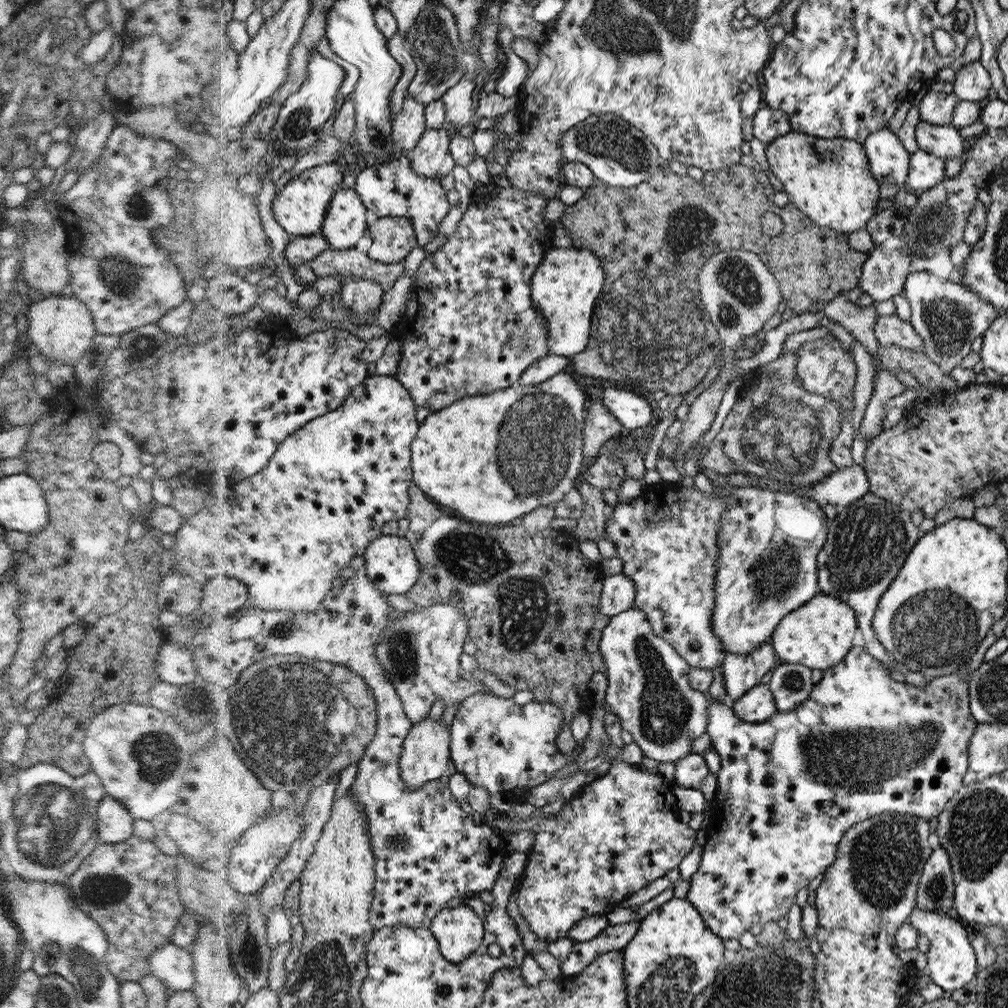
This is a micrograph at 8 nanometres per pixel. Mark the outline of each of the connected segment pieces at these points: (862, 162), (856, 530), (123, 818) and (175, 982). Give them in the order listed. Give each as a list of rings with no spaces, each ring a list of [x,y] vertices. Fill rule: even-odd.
[[[791,130],[765,145],[765,153],[792,204],[816,225],[850,234],[866,228],[875,216],[879,181],[871,172],[870,158],[859,141],[820,138]]]
[[[866,493],[860,501],[837,510],[836,517],[831,520],[827,530],[827,542],[818,554],[821,594],[839,598],[855,609],[864,635],[863,647],[889,670],[897,668],[890,660],[889,652],[876,638],[871,624],[874,622],[879,600],[891,586],[912,547],[921,537],[918,527],[910,522],[908,511],[893,502]],[[904,522],[910,522],[910,526],[902,526]]]
[[[105,794],[99,802],[92,820],[100,842],[104,844],[122,843],[133,836],[133,816],[109,794]]]
[[[170,942],[158,947],[149,958],[150,972],[173,991],[191,990],[195,984],[193,958],[187,949]]]

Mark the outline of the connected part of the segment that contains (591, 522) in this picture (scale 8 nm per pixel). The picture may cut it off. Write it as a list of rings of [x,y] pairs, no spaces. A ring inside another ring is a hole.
[[[580,477],[575,480],[575,487],[581,494],[585,502],[581,518],[578,520],[578,526],[570,531],[570,534],[576,536],[578,540],[597,540],[597,538],[607,538],[605,531],[605,522],[607,521],[607,507],[603,499],[603,494],[598,488],[590,486]]]

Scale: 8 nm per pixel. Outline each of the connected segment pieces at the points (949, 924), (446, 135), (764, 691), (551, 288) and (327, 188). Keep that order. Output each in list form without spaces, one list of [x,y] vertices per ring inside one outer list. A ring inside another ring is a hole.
[[[921,908],[912,911],[910,918],[907,920],[911,925],[924,933],[929,938],[929,949],[926,953],[928,957],[928,966],[926,971],[930,971],[932,982],[943,988],[946,992],[958,990],[962,986],[966,986],[974,974],[976,974],[976,954],[975,949],[970,946],[968,940],[968,932],[966,932],[966,925],[962,926],[962,921],[949,917],[940,912],[926,912]]]
[[[444,127],[427,130],[420,144],[410,154],[415,169],[423,177],[440,181],[454,172],[457,164],[451,151],[453,137]]]
[[[757,685],[740,700],[732,702],[736,717],[748,723],[762,723],[779,712],[776,708],[775,694],[767,685]]]
[[[573,247],[553,248],[543,259],[536,280],[531,282],[531,296],[536,296],[536,308],[544,312],[550,354],[573,358],[582,353],[589,342],[591,322],[601,298],[603,263],[591,250]]]
[[[345,163],[325,164],[311,168],[297,177],[294,176],[276,195],[273,202],[275,219],[292,238],[323,235],[332,201],[342,187],[346,172],[347,164]]]

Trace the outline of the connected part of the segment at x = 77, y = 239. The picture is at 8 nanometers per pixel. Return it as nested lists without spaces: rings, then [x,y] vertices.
[[[116,125],[97,161],[55,203],[59,211],[58,221],[68,238],[70,286],[74,296],[90,309],[100,334],[121,336],[125,332],[156,324],[164,314],[197,292],[192,283],[182,278],[169,253],[156,244],[152,236],[152,230],[164,231],[178,217],[172,208],[166,184],[170,179],[168,169],[180,162],[182,156],[172,142],[138,134],[129,126]]]

